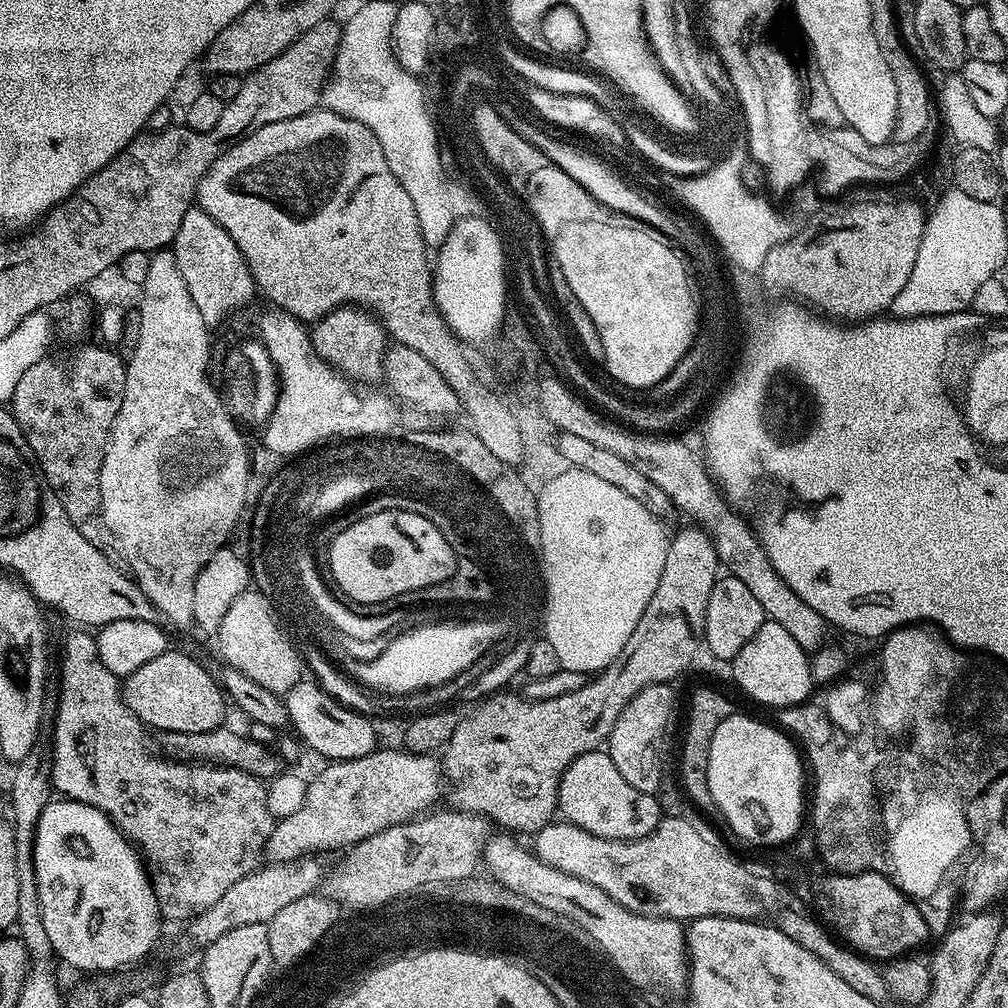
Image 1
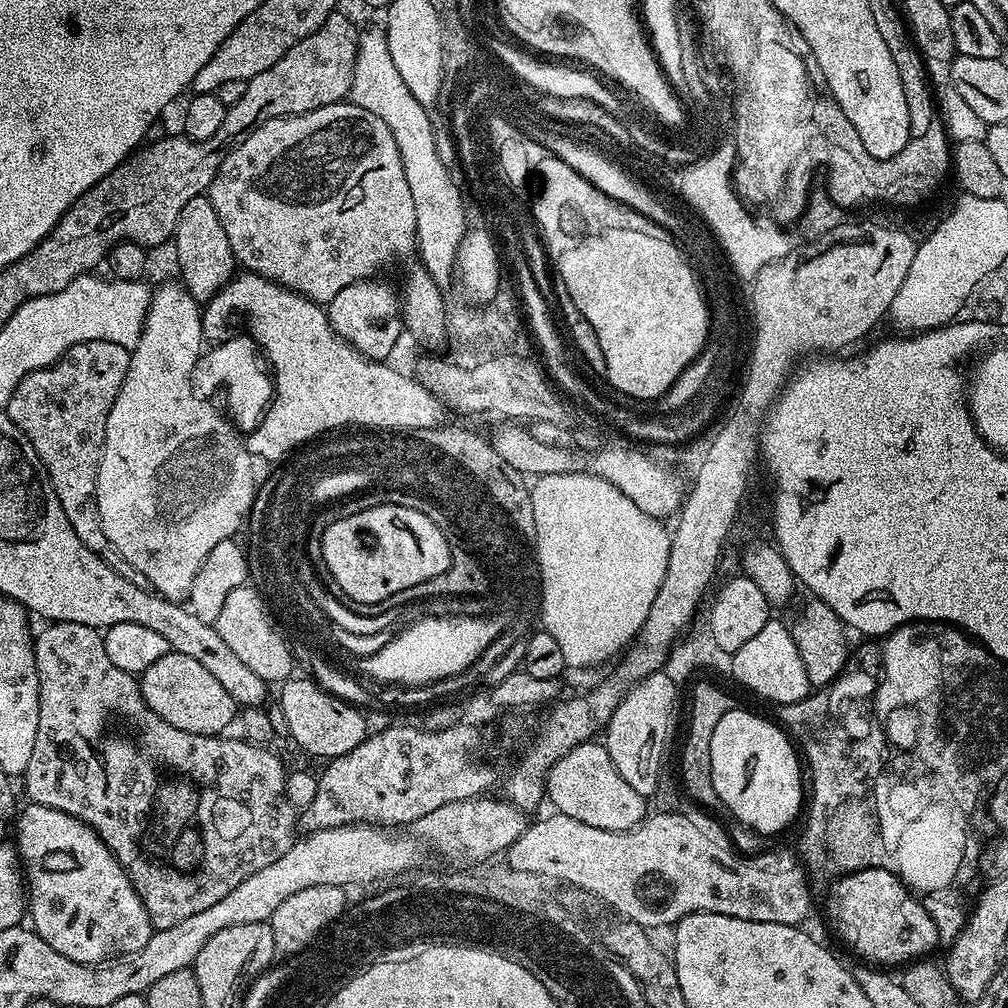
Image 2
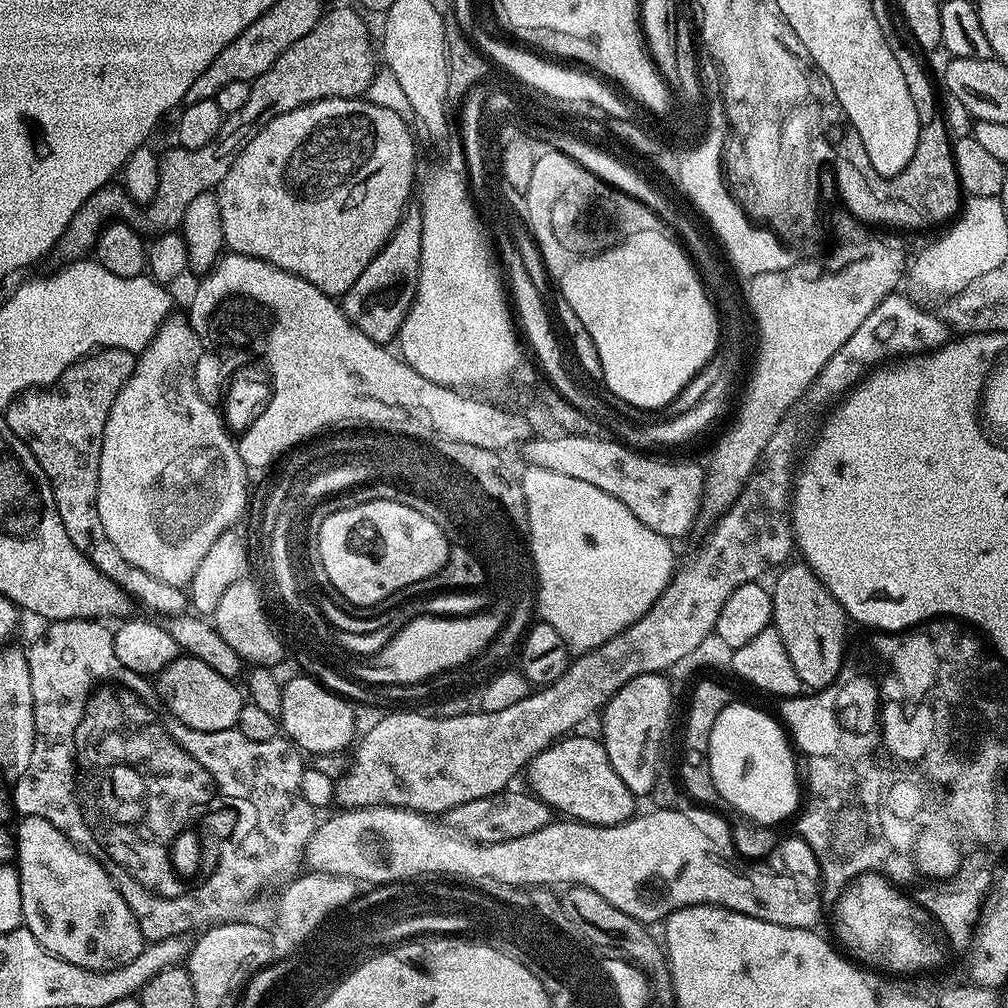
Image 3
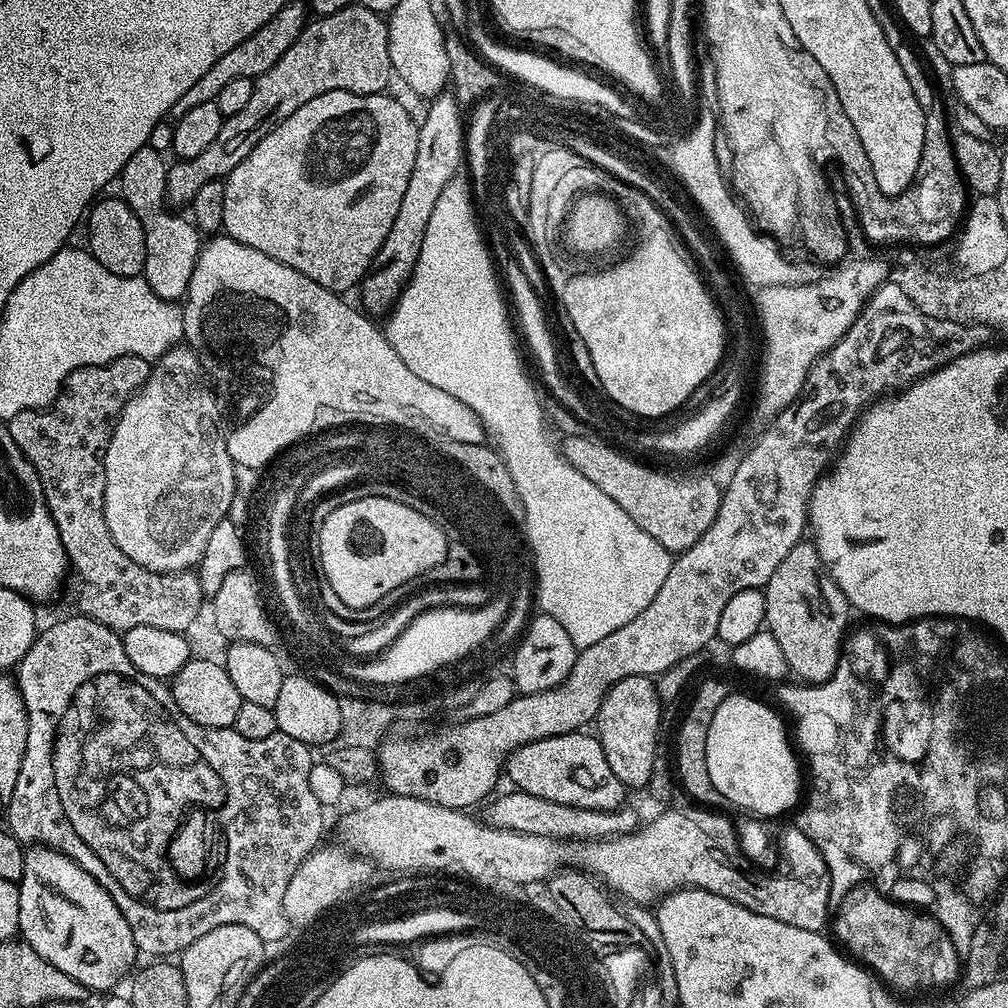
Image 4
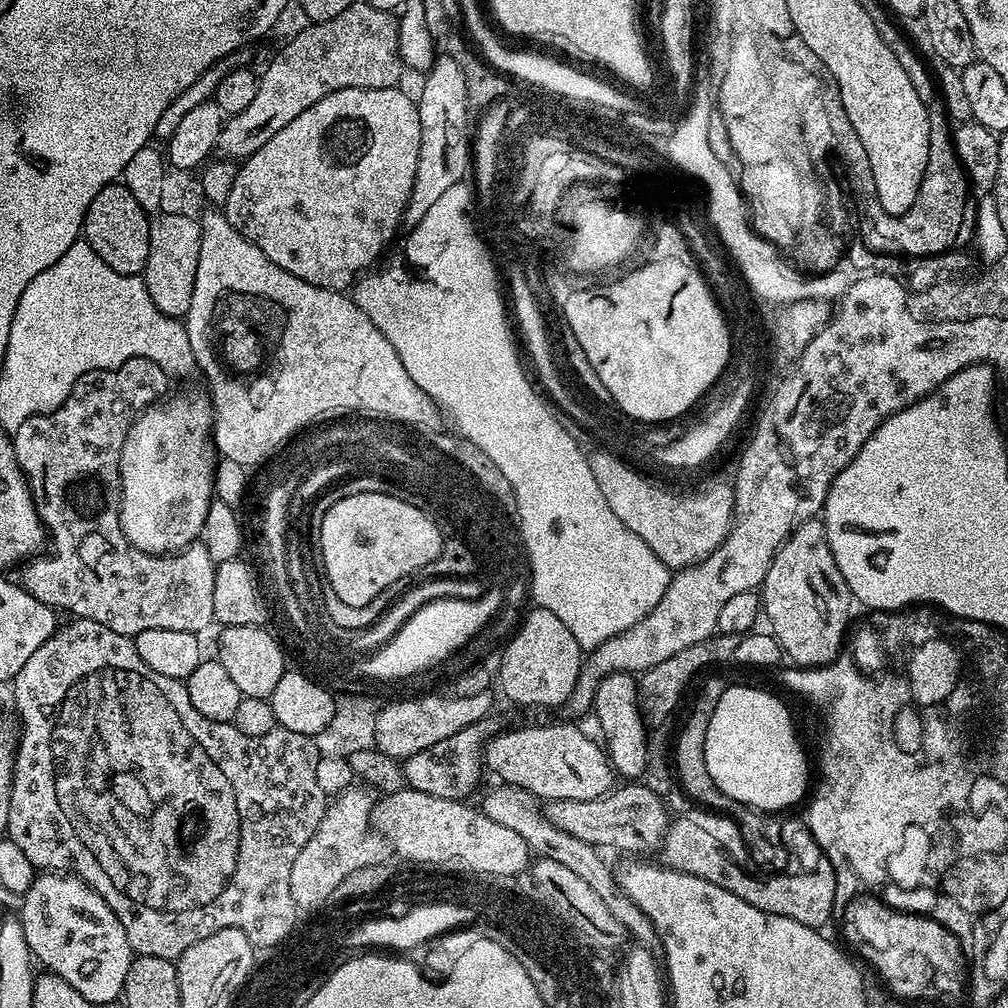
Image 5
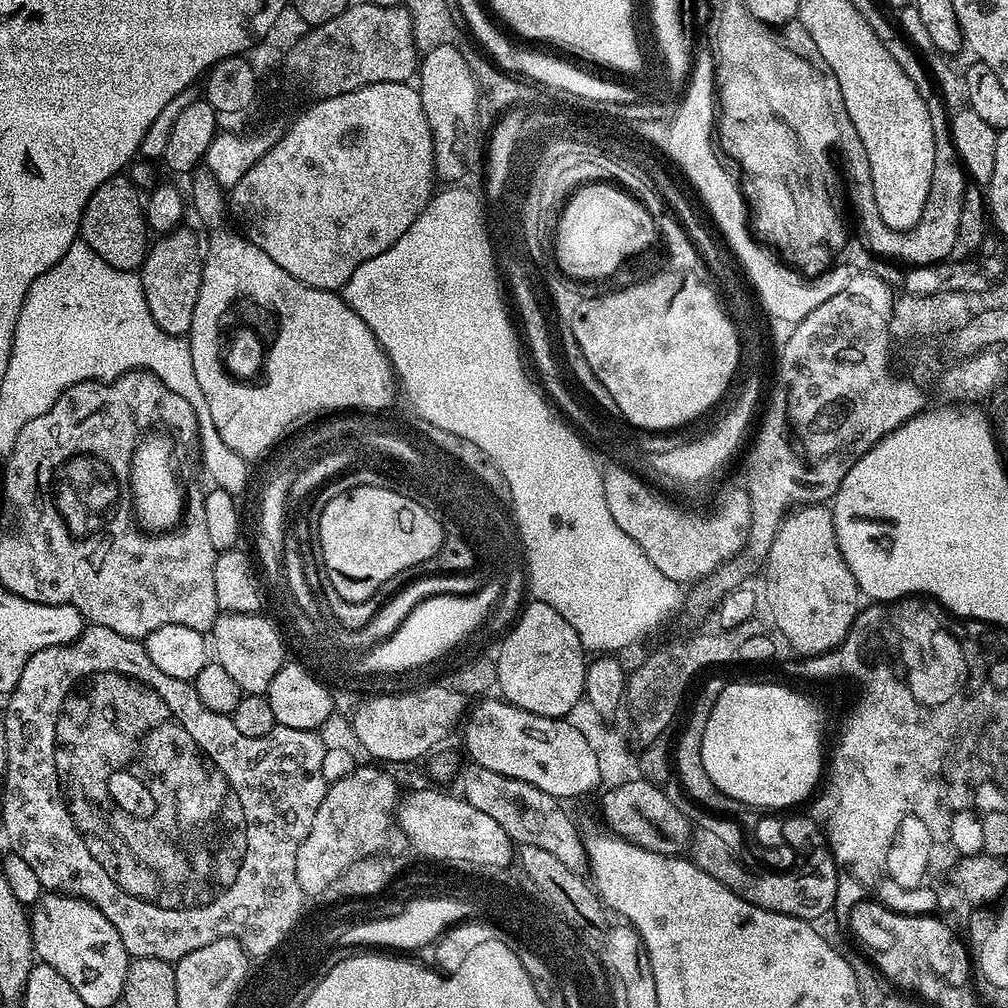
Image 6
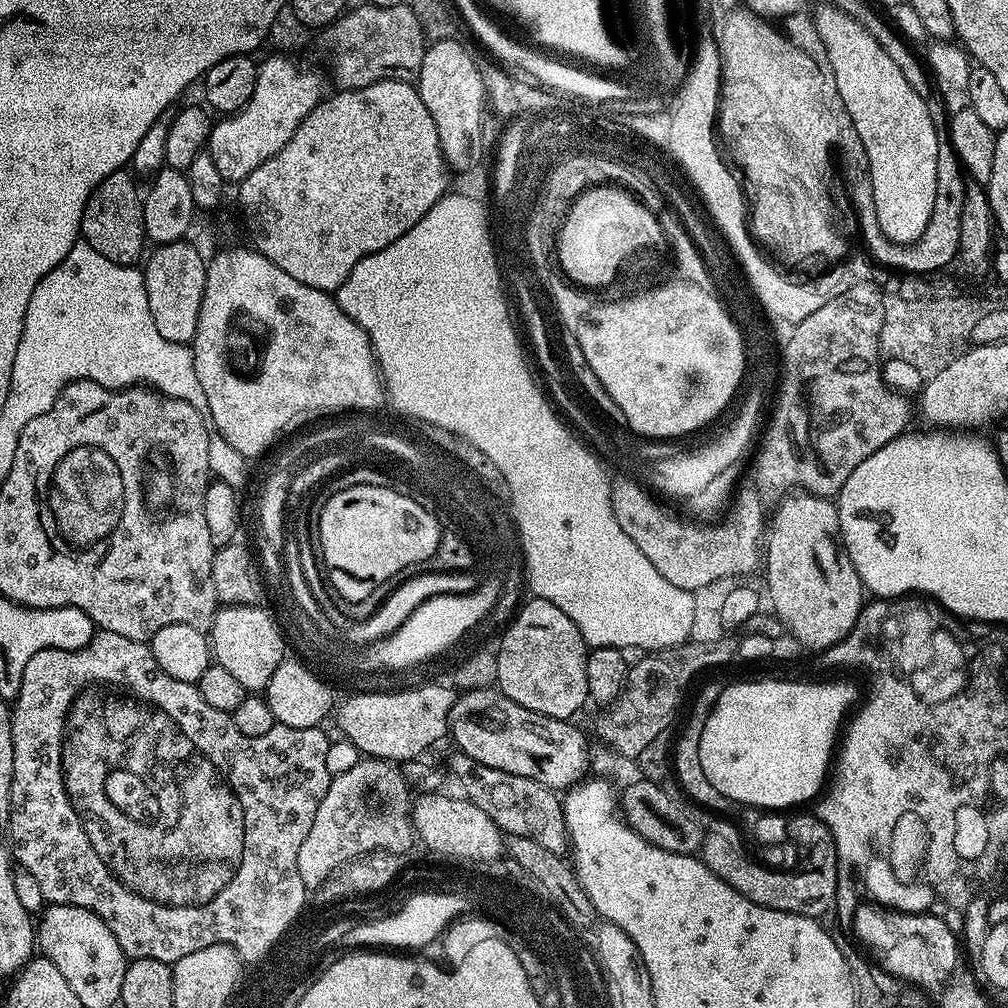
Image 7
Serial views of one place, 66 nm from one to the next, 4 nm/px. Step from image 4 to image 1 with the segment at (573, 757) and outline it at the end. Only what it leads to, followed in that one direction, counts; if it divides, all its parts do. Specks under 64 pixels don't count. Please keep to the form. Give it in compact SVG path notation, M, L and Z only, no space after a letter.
M604 750L587 752L570 762L560 779L556 799L559 815L564 815L561 817L567 823L577 824L582 830L607 840L637 840L648 836L662 819L659 799L653 793L634 790L634 786L618 774L618 766L614 766Z

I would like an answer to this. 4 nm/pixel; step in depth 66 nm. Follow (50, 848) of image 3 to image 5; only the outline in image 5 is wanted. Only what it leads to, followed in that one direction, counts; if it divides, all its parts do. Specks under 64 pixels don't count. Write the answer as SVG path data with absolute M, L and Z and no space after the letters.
M41 871L23 896L18 912L33 957L60 976L93 1006L121 999L126 970L134 953L122 922L85 880L62 872Z

